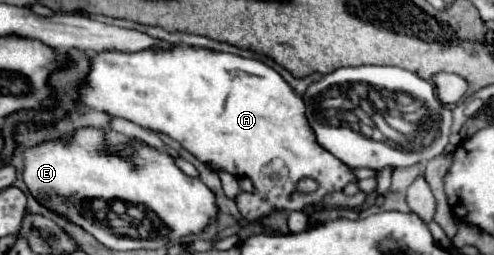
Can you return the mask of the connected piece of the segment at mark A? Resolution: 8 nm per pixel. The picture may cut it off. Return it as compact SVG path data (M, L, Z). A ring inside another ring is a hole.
M170 45L168 49L158 47L138 53L100 51L90 59L90 71L84 85L78 87L76 105L128 119L144 129L166 133L212 171L222 169L236 177L250 177L256 191L240 193L236 197L238 211L246 221L262 219L274 209L300 211L306 205L318 205L326 193L342 191L350 181L356 181L348 165L316 143L300 95L272 67L258 59L246 59L194 45ZM302 177L314 179L318 189L314 193L298 191L298 181Z

